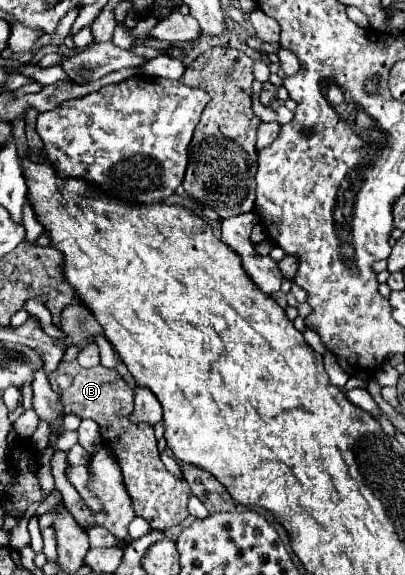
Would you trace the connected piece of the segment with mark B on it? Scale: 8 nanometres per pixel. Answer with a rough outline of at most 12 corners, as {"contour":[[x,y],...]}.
{"contour":[[102,365],[48,375],[66,413],[100,425],[134,513],[158,531],[188,517],[190,487],[160,461],[134,393]]}

